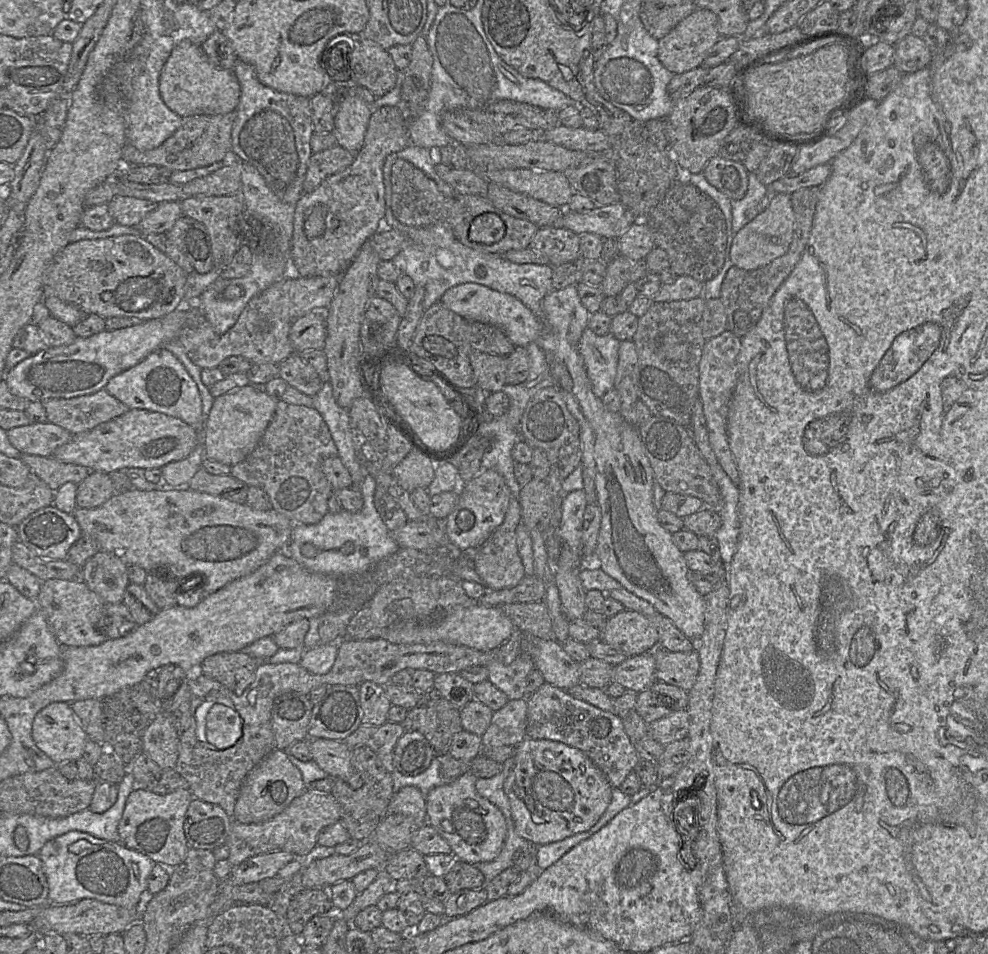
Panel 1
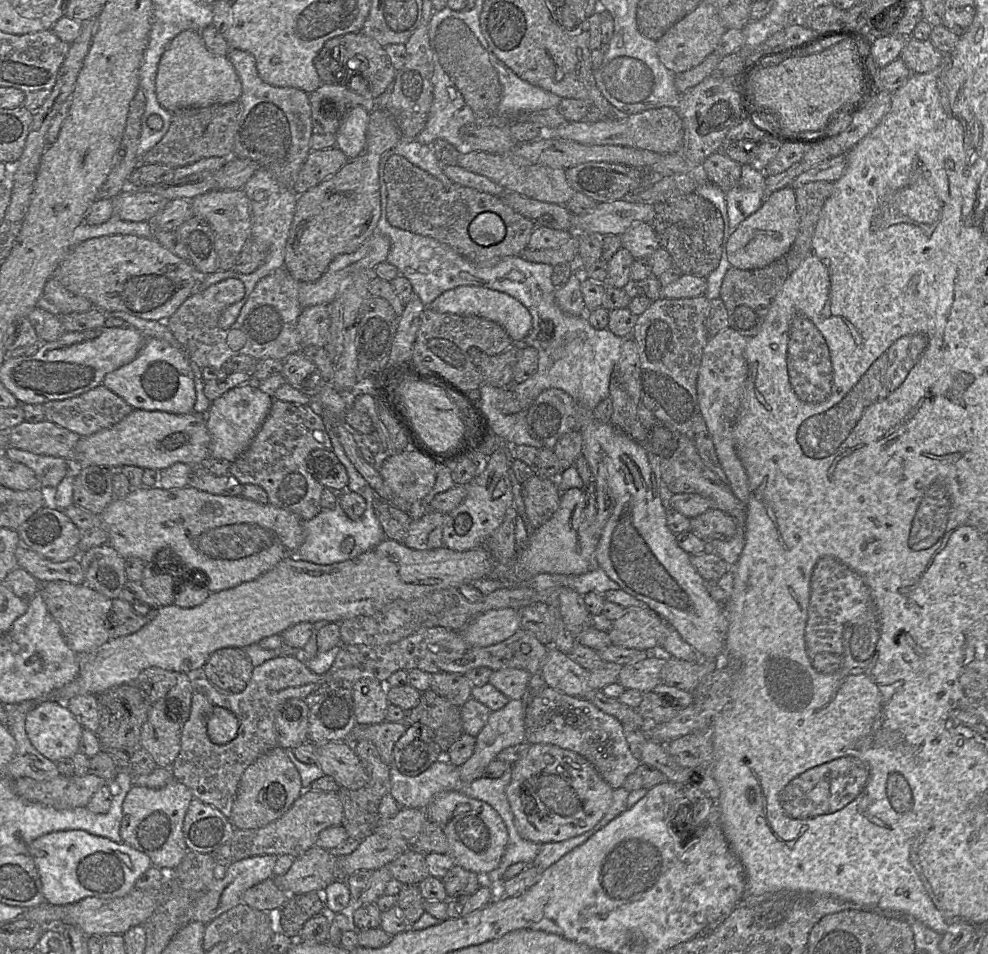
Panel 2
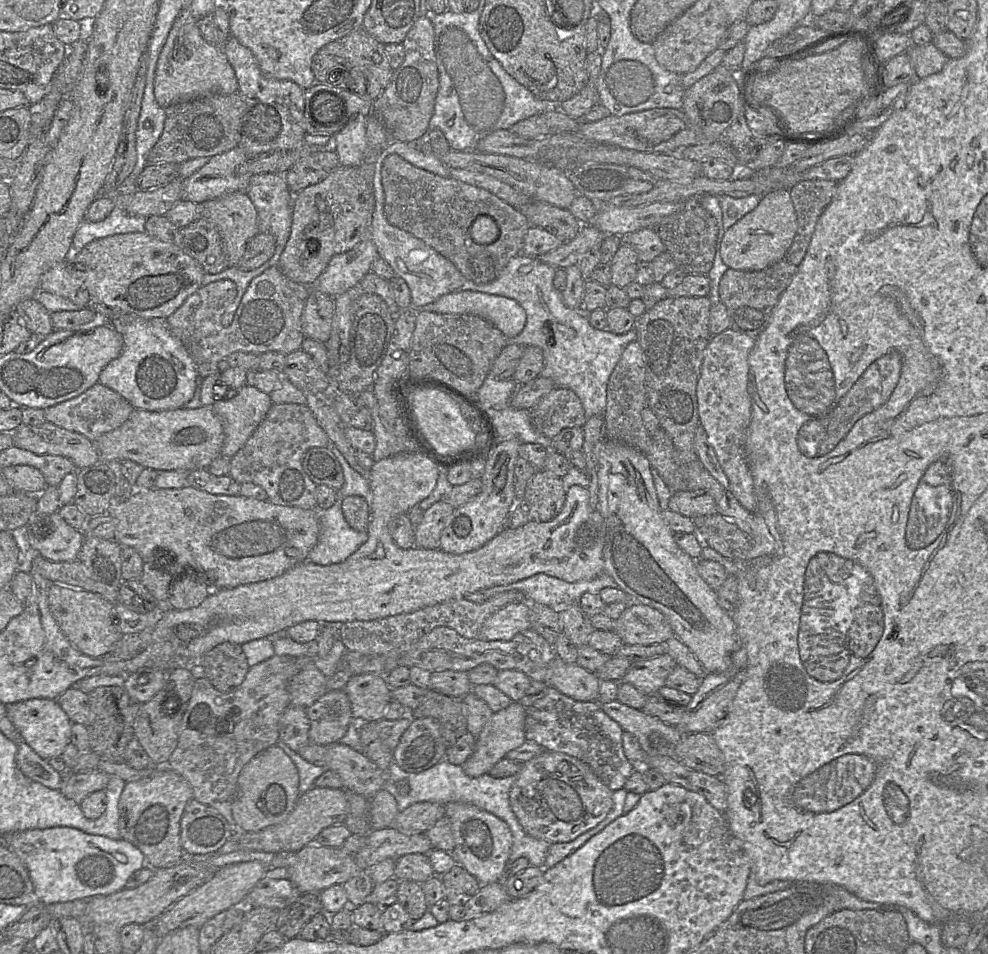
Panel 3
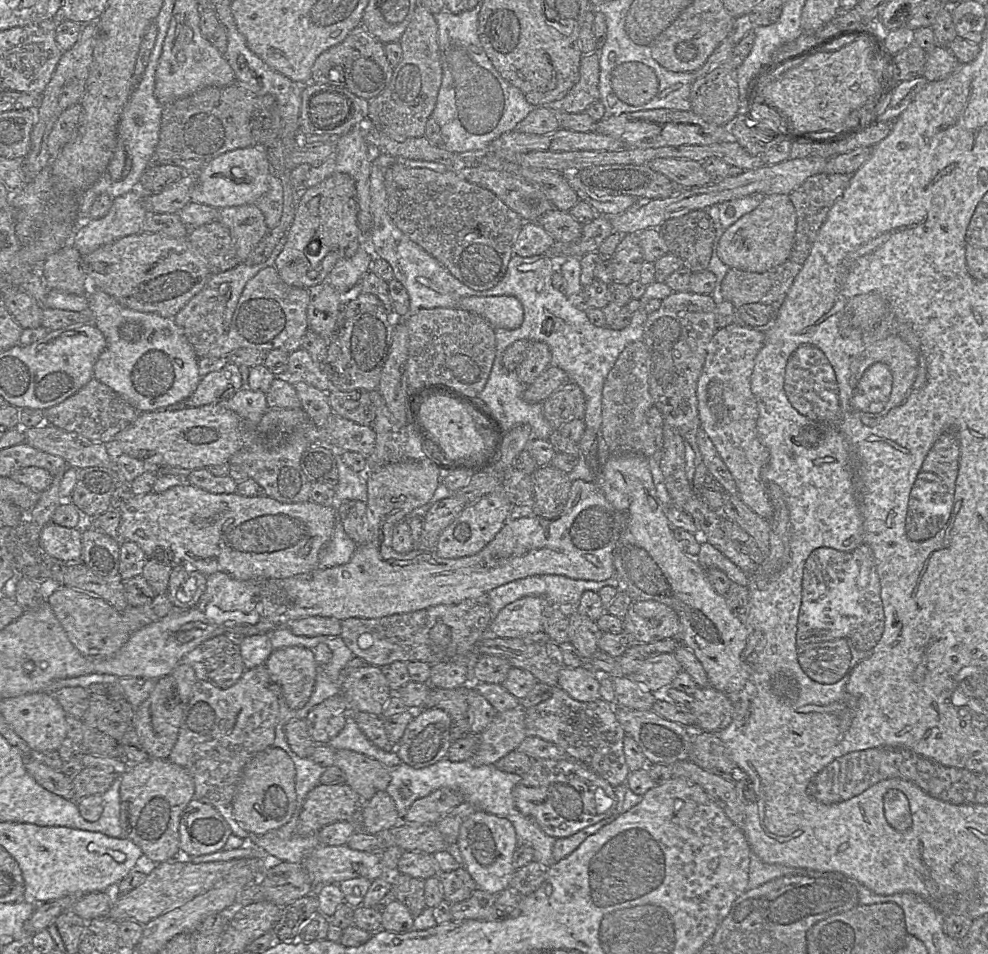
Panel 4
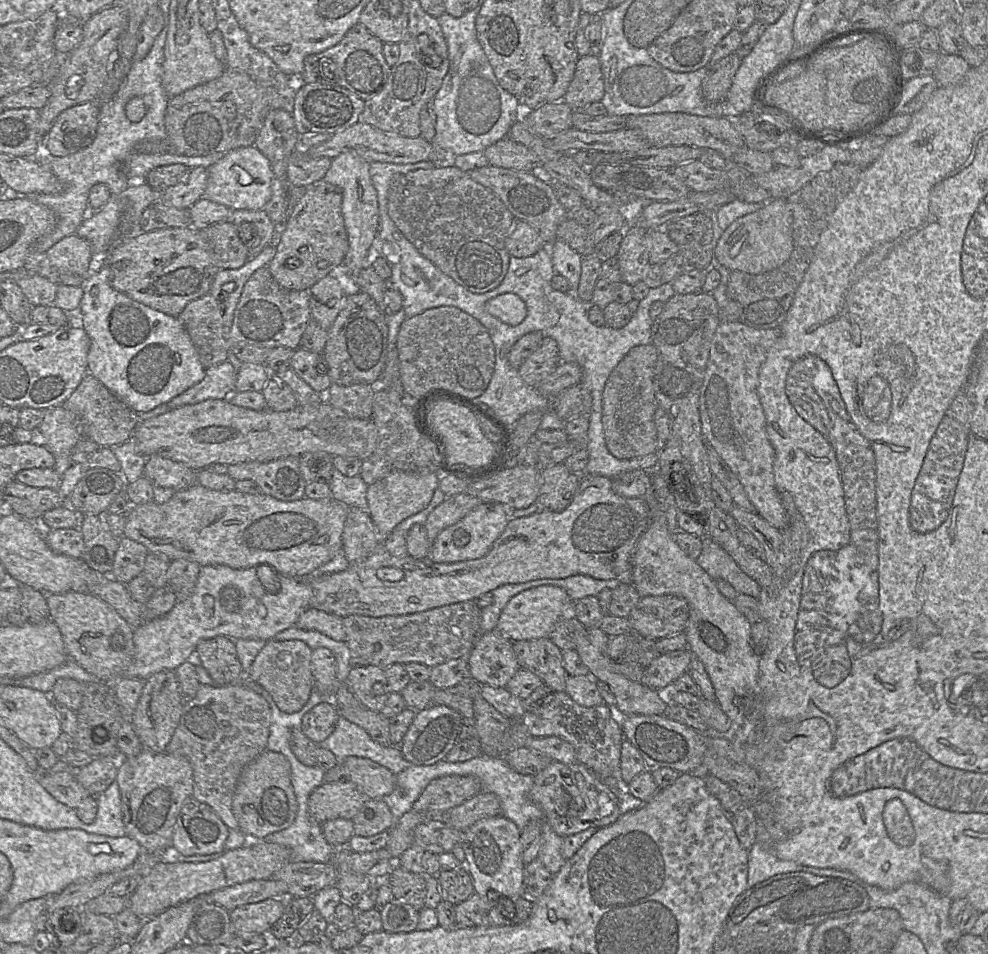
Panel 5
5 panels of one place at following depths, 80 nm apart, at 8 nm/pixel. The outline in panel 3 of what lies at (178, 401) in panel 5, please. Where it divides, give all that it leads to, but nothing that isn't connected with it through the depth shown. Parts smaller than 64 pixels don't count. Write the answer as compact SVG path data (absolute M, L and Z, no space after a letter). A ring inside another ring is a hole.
M228 367L224 371L201 378L202 406L212 406L217 400L230 396L246 384L246 370Z

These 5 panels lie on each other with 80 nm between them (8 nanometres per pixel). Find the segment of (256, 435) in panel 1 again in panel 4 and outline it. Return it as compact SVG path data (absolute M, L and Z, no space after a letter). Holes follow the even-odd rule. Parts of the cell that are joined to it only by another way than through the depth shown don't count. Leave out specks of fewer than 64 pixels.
M242 387L231 397L218 403L237 413L245 421L248 428L256 428L264 413L268 410L265 393L253 391L248 387Z

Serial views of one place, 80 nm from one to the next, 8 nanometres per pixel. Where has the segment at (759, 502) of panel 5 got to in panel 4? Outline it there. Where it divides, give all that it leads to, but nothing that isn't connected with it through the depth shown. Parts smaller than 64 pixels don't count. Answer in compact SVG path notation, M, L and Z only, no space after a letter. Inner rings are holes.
M732 323L716 331L698 379L697 399L700 427L714 444L733 476L739 498L760 517L770 520L773 506L762 480L769 451L757 434L758 407L751 391L755 358L763 347L765 333Z

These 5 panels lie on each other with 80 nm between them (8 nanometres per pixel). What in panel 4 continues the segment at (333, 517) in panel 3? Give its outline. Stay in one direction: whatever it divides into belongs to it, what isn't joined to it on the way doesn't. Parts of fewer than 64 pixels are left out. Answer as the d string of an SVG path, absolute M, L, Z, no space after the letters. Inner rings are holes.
M336 509L336 523L332 537L324 548L318 568L331 568L348 563L358 545L346 534Z

